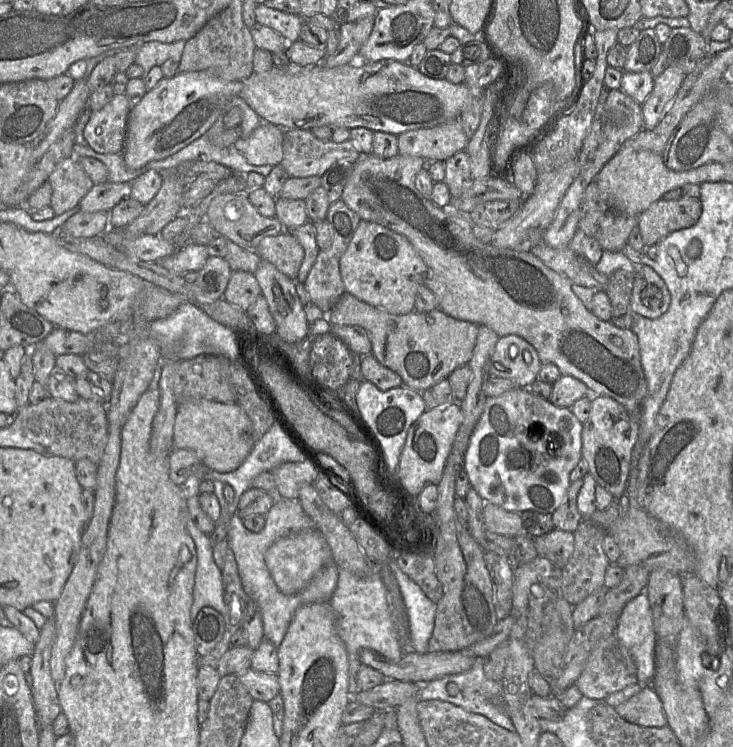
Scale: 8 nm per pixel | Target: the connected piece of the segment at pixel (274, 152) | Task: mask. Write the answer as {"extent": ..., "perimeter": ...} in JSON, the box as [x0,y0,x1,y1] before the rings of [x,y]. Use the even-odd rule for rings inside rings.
{"extent":[234,121,284,166],"perimeter":[[[262,121],[247,138],[234,143],[246,160],[256,166],[280,164],[283,157],[284,129]]]}

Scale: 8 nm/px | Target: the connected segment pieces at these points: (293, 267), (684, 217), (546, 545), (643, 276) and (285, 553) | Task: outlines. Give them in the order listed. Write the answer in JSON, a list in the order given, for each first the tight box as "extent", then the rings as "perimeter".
[{"extent":[255,230,304,280],"perimeter":[[[284,230],[277,236],[262,239],[255,252],[288,278],[296,280],[304,258],[304,249],[291,231]]]},{"extent":[638,198,702,247],"perimeter":[[[699,198],[660,199],[638,216],[639,231],[646,247],[658,243],[670,233],[697,223],[702,213]]]},{"extent":[534,529,574,570],"perimeter":[[[554,529],[534,538],[539,555],[547,558],[561,570],[567,564],[574,550],[574,533]]]},{"extent":[629,265,670,319],"perimeter":[[[638,265],[629,312],[656,319],[667,311],[670,301],[670,292],[657,272],[650,266]]]},{"extent":[264,529,333,595],"perimeter":[[[317,529],[303,530],[278,539],[266,550],[264,559],[276,586],[287,595],[304,589],[328,561],[333,561],[330,548]]]}]

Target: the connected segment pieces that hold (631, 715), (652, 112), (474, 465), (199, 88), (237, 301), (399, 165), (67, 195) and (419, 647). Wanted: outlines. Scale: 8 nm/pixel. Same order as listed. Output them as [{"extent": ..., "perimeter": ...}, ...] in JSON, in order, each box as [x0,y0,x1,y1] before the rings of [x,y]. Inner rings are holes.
[{"extent":[615,684,667,727],"perimeter":[[[643,684],[641,690],[615,711],[628,722],[645,727],[663,727],[667,719],[663,704],[651,684]]]},{"extent":[641,66,686,130],"perimeter":[[[668,66],[664,72],[654,78],[654,87],[647,99],[641,104],[644,127],[653,130],[666,114],[672,100],[676,96],[686,74],[678,67]]]},{"extent":[464,387,583,514],"perimeter":[[[515,387],[500,396],[487,397],[464,456],[464,469],[471,486],[485,501],[509,512],[552,514],[568,491],[571,471],[582,459],[582,429],[583,423],[570,408],[557,407],[549,400],[533,394],[529,388]]]},{"extent":[122,71,243,170],"perimeter":[[[210,71],[184,72],[164,77],[130,111],[122,152],[127,168],[137,170],[151,161],[167,158],[201,137],[217,120],[227,102],[233,96],[238,96],[242,89],[243,81],[225,81]]]},{"extent":[223,271,261,311],"perimeter":[[[232,271],[223,299],[246,311],[261,295],[261,288],[254,274]]]},{"extent":[340,153,647,421],"perimeter":[[[372,153],[360,155],[348,177],[340,200],[342,200],[349,209],[354,211],[361,220],[380,224],[392,230],[393,232],[404,236],[413,245],[427,266],[425,285],[435,294],[438,300],[439,309],[441,309],[445,314],[457,320],[468,321],[477,325],[485,325],[496,332],[499,337],[510,334],[520,336],[536,349],[542,364],[555,364],[558,367],[561,375],[569,375],[580,380],[588,387],[590,394],[613,398],[623,405],[629,412],[636,413],[640,421],[641,405],[647,394],[647,381],[645,379],[640,362],[639,342],[637,335],[634,334],[631,329],[622,329],[615,326],[610,320],[603,321],[597,318],[592,313],[592,311],[589,311],[583,305],[582,301],[574,294],[572,291],[572,282],[570,279],[547,267],[531,251],[516,251],[510,248],[496,247],[491,243],[483,243],[474,236],[472,231],[473,225],[467,214],[457,210],[455,207],[450,205],[450,203],[446,206],[439,207],[432,200],[424,197],[417,190],[415,181],[419,171],[426,167],[427,164],[428,162],[421,157],[412,157],[400,154],[390,159],[381,159]],[[614,337],[621,339],[620,346],[615,345],[612,342],[612,338]]]},{"extent":[47,157,94,215],"perimeter":[[[72,157],[59,162],[49,175],[47,182],[52,187],[50,205],[55,215],[60,215],[76,207],[94,186],[80,162]]]},{"extent":[388,555,437,653],"perimeter":[[[396,555],[388,560],[388,566],[397,579],[407,612],[409,633],[405,650],[426,653],[435,625],[437,603],[431,601],[420,586],[402,572]]]}]

